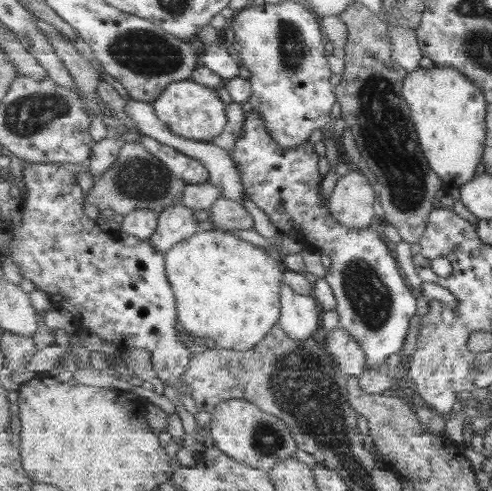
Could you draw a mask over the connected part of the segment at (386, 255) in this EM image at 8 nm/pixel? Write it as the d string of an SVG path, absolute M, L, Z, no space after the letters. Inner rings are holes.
M251 109L244 113L244 124L239 136L232 137L235 147L230 156L235 162L237 170L242 176L246 192L252 202L261 210L280 233L294 238L297 242L314 249L320 255L330 258L331 266L325 275L326 282L332 286L338 300L336 311L340 314L340 325L361 345L366 355L366 364L369 370L380 370L386 361L404 347L409 334L411 318L417 314L418 298L414 290L407 286L397 258L391 256L385 238L376 232L373 225L365 229L353 229L344 226L333 216L329 209L329 200L323 193L323 174L319 170L319 154L311 142L305 142L298 148L282 148L268 131L268 122L259 112Z

